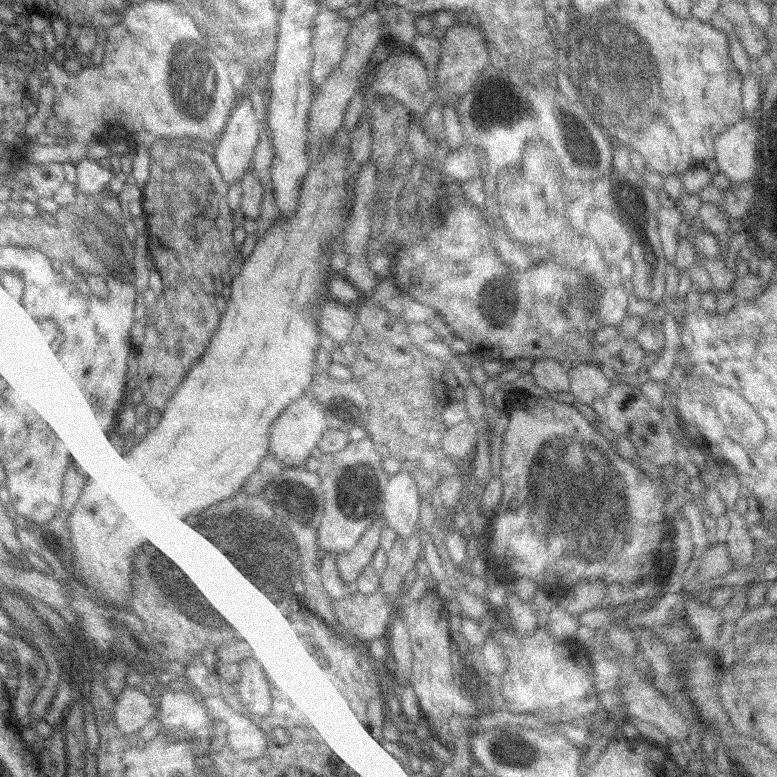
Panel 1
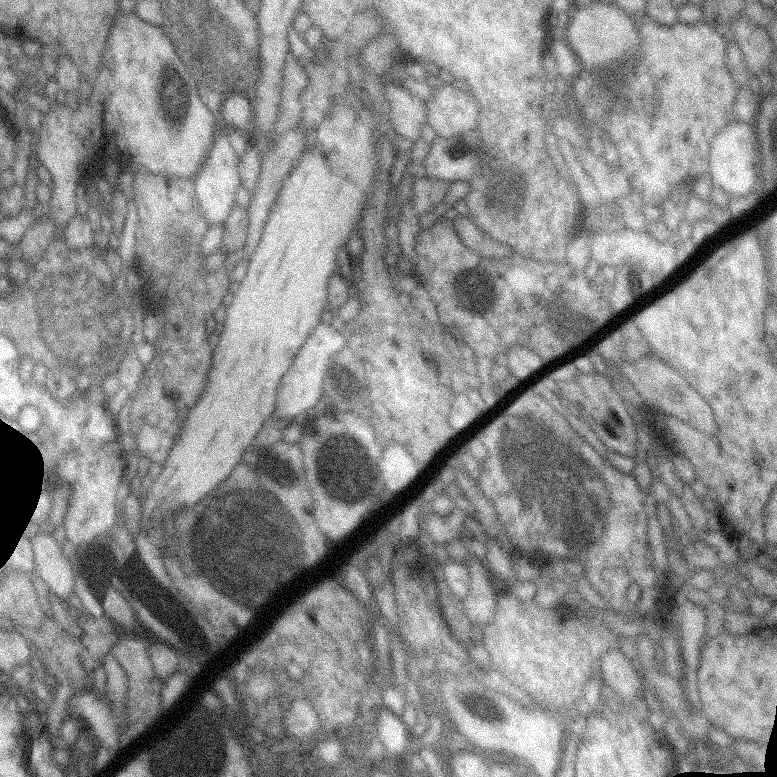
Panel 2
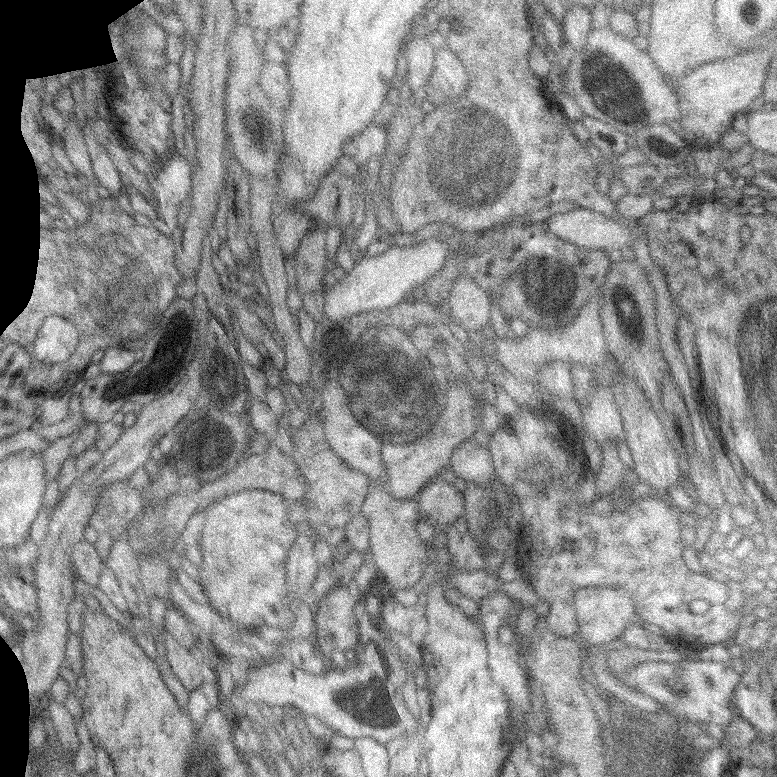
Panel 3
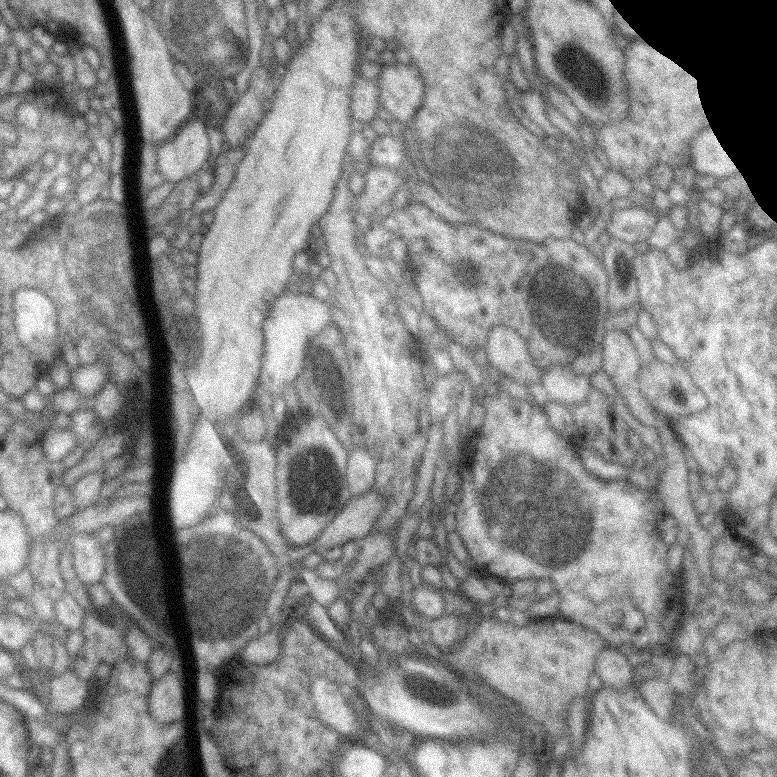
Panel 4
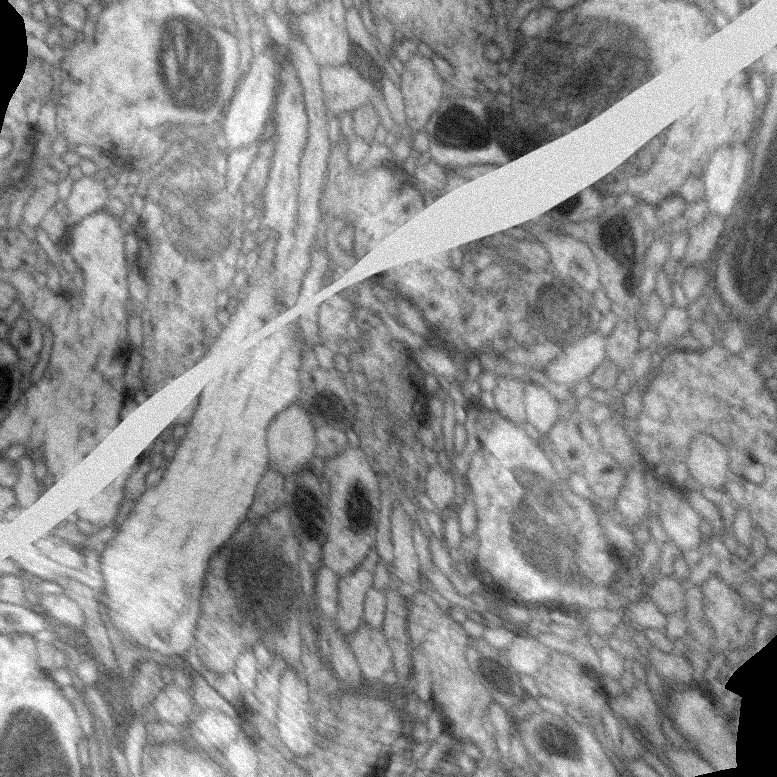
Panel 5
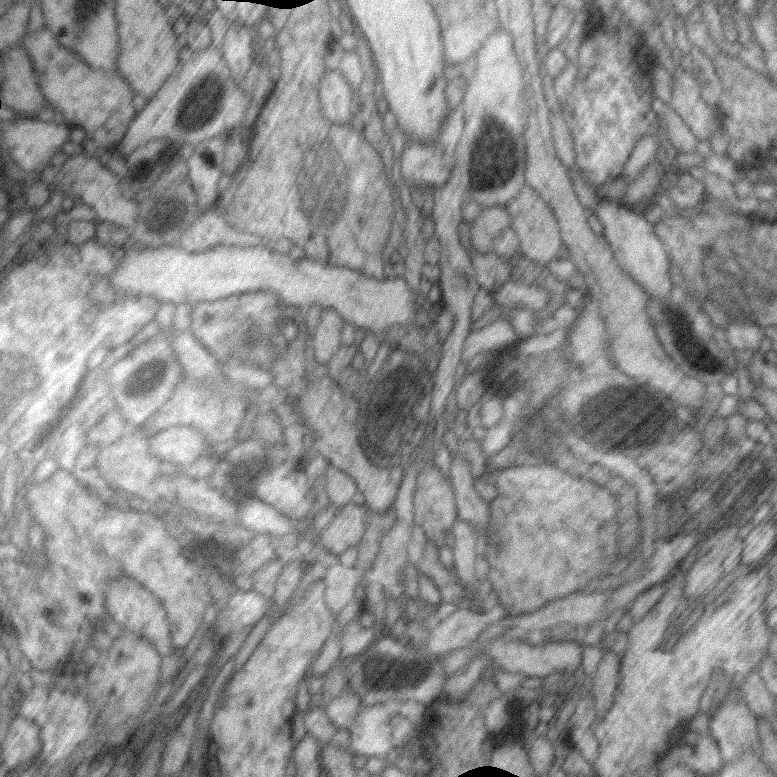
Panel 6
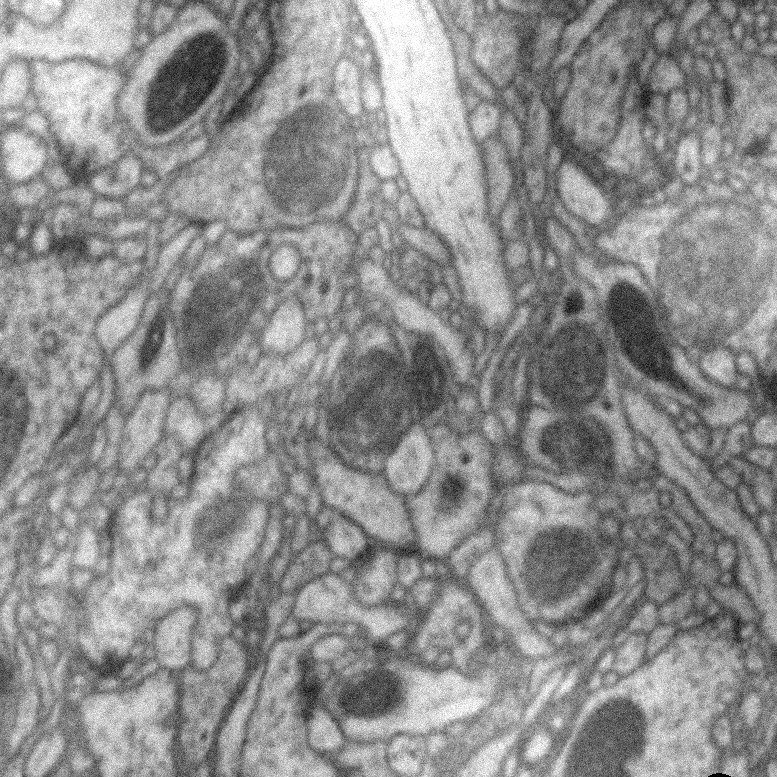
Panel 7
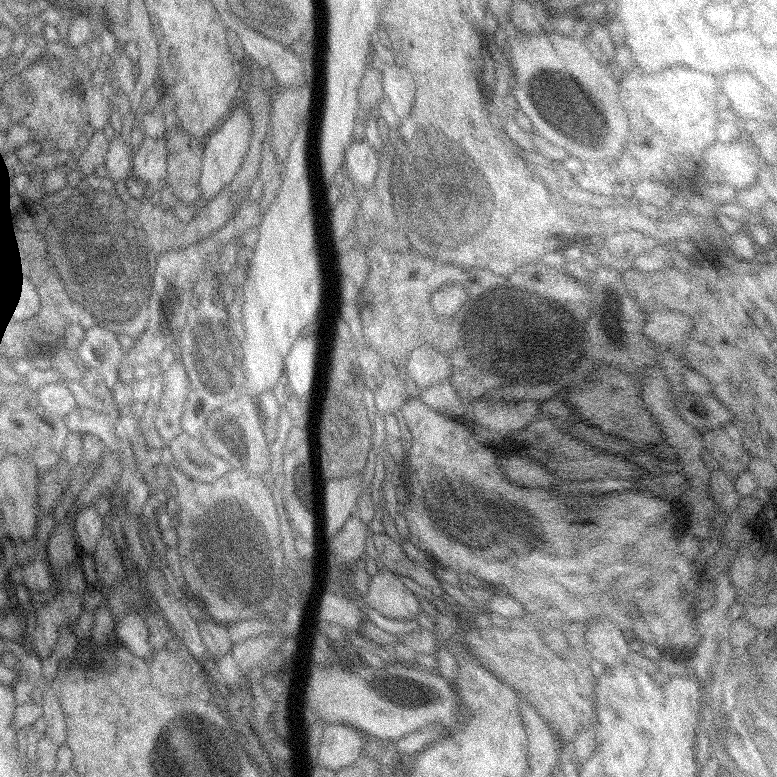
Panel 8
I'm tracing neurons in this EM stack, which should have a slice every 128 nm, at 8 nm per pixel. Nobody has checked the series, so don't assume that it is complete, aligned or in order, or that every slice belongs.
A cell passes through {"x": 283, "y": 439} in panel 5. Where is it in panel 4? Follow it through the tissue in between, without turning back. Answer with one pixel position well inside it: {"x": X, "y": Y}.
{"x": 298, "y": 314}

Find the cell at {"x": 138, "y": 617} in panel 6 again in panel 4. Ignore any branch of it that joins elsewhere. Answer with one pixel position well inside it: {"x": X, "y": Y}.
{"x": 614, "y": 671}

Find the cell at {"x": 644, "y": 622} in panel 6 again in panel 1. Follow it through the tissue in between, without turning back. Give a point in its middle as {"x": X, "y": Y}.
{"x": 132, "y": 709}

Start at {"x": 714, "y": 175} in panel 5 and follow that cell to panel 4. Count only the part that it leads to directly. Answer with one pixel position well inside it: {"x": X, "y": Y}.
{"x": 717, "y": 152}

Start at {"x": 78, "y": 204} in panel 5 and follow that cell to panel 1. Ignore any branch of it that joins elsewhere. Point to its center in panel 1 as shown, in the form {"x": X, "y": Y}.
{"x": 91, "y": 176}

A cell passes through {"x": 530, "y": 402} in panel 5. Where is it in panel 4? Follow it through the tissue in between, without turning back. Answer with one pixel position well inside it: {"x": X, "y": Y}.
{"x": 560, "y": 385}

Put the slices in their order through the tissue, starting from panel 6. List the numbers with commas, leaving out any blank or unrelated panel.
6, 3, 7, 8, 4, 2, 1, 5

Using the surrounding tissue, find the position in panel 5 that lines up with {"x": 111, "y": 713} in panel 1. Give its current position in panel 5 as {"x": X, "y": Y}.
{"x": 154, "y": 691}

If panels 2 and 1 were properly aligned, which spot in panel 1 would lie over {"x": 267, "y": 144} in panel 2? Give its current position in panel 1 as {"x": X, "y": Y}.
{"x": 288, "y": 118}

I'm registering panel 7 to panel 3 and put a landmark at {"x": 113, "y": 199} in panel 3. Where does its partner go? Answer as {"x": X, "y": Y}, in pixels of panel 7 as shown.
{"x": 689, "y": 173}

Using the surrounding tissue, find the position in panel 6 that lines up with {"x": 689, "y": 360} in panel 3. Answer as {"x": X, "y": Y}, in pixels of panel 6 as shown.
{"x": 85, "y": 394}

